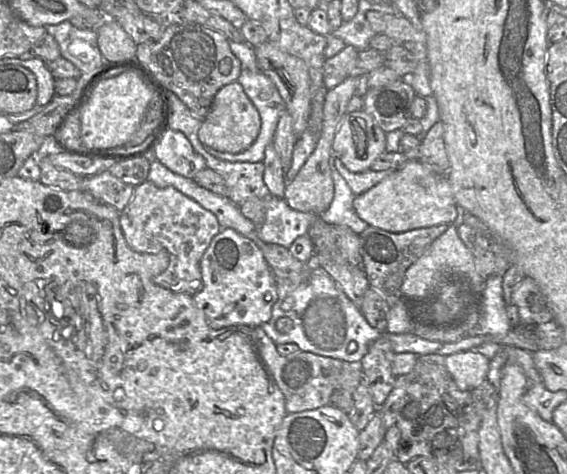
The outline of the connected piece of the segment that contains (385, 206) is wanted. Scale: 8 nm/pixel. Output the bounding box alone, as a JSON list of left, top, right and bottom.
[353,160,457,233]

